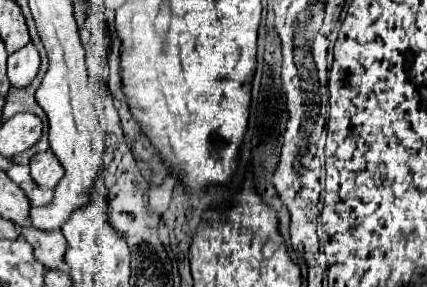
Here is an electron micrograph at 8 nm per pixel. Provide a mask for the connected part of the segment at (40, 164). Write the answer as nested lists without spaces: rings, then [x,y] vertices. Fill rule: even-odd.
[[[52,150],[30,158],[30,176],[40,188],[54,190],[64,176],[64,168]]]

